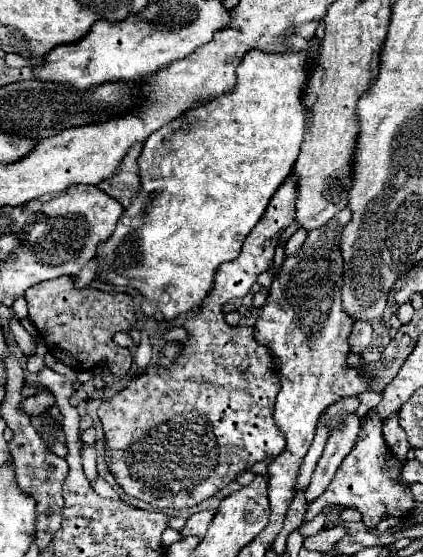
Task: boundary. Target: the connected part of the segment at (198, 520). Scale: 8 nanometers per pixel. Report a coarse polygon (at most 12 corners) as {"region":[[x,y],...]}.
{"region":[[199,511],[187,519],[181,535],[203,537],[215,511]]}

